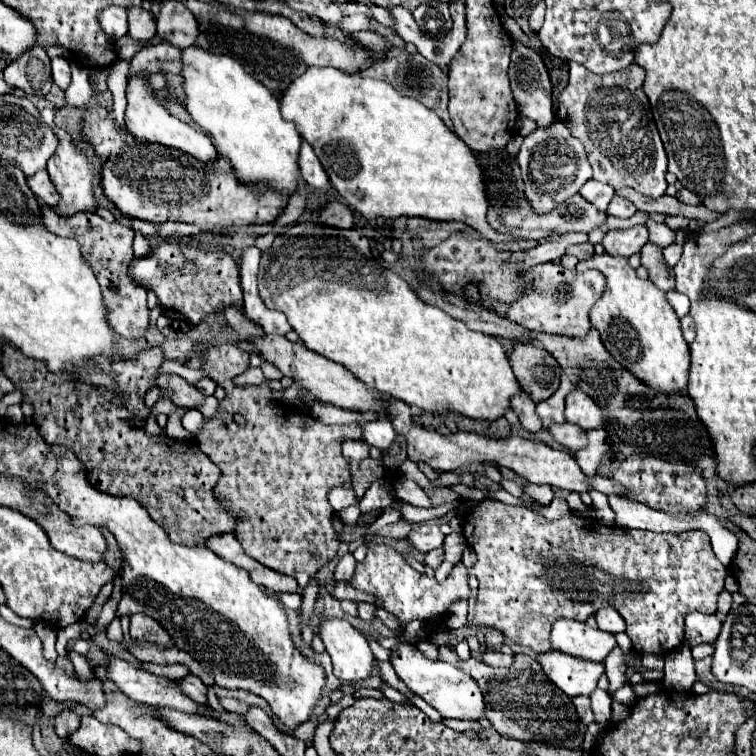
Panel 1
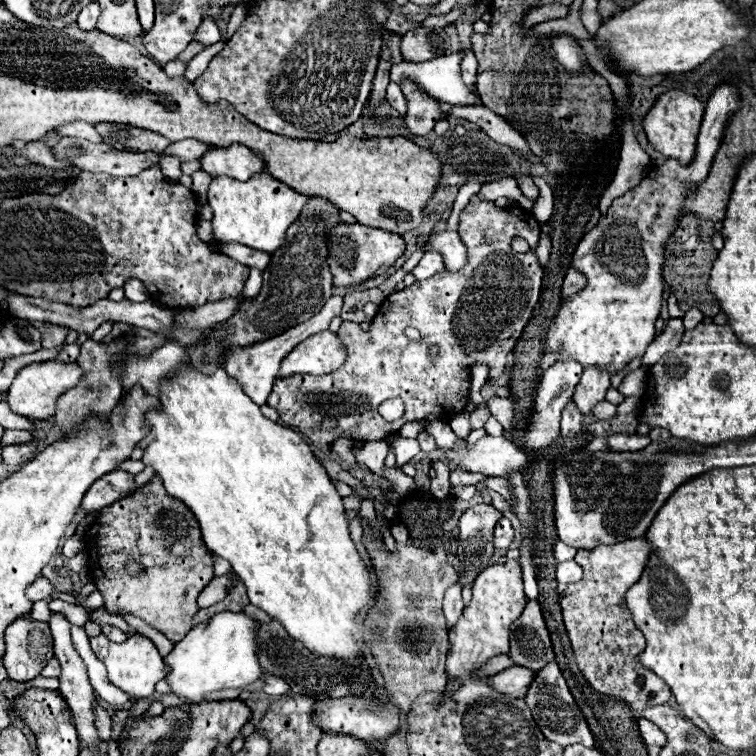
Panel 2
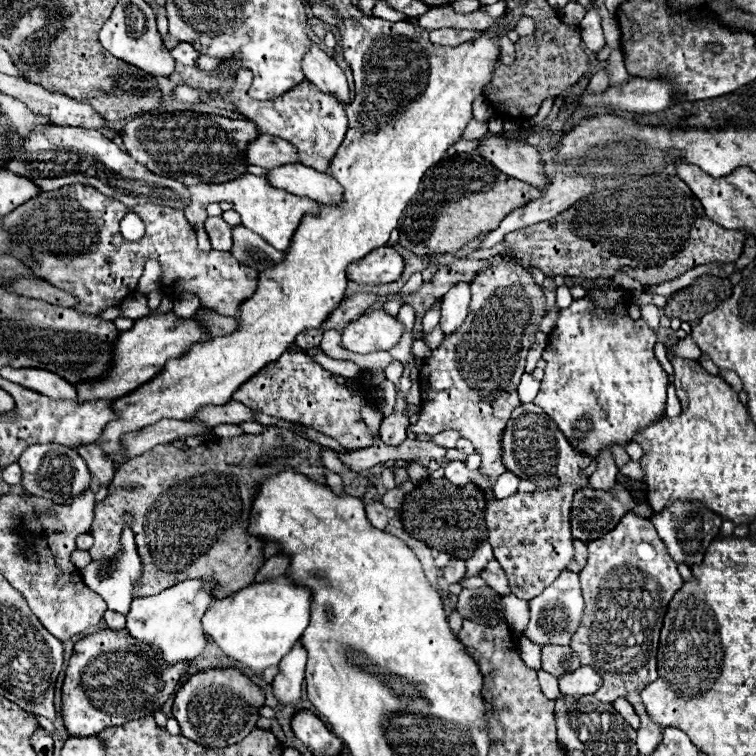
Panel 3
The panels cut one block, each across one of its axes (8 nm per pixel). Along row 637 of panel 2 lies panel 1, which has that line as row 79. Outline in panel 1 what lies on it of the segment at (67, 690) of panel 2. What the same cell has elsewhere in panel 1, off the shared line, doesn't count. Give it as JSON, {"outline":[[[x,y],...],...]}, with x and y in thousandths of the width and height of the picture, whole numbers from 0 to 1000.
{"outline":[[[85,74],[69,77],[69,106],[77,116],[87,119],[93,111],[93,85]]]}

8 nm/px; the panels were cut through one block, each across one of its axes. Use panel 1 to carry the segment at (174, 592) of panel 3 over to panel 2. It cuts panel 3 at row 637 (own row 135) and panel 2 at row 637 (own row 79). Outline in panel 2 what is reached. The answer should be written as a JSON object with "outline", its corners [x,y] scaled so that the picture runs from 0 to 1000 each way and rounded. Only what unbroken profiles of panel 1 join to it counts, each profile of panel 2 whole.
{"outline":[[[132,839],[132,841],[119,844],[119,854],[122,854],[124,865],[140,878],[140,884],[143,884],[143,899],[151,907],[156,907],[161,915],[167,915],[175,923],[175,929],[180,929],[185,923],[201,921],[206,902],[212,902],[212,899],[217,899],[222,894],[222,881],[214,876],[214,868],[209,865],[206,854],[201,852],[198,844],[193,844],[188,839],[172,841],[161,852],[146,849],[138,839]]]}

